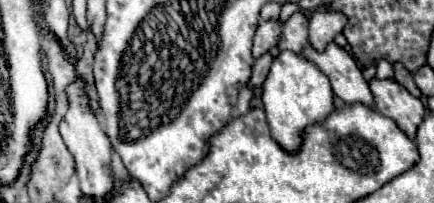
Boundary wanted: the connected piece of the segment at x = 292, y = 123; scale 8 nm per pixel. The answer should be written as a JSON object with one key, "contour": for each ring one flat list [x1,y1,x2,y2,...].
{"contour":[[280,50,280,54,272,60,268,76,262,84,262,104,272,138,288,152,298,150,302,128,322,122,334,108,332,98,334,94,330,88,330,80,312,62,292,50]]}

